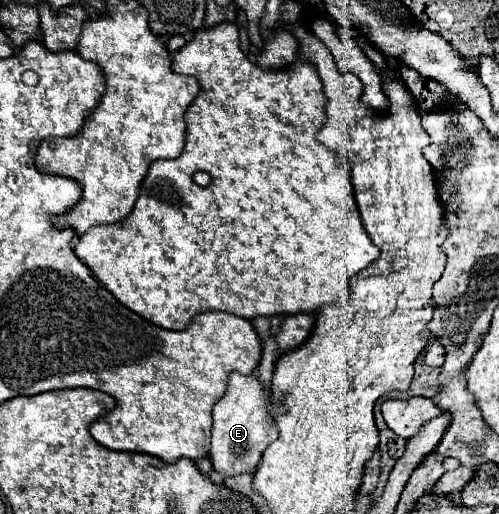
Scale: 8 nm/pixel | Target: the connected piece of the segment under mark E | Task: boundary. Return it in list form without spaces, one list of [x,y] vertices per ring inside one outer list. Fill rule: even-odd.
[[[231,373],[225,397],[213,407],[213,437],[211,437],[211,463],[223,477],[253,473],[269,443],[277,439],[277,427],[269,417],[269,395],[255,375]]]

